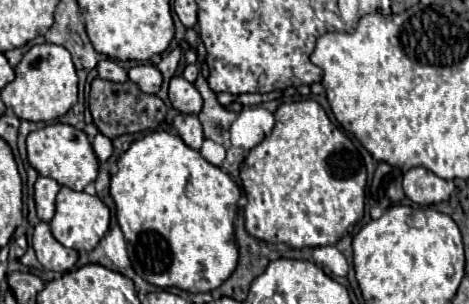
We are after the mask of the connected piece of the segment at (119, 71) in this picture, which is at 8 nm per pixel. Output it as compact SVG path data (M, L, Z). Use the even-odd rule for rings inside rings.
M112 59L100 61L100 63L96 65L96 69L98 69L98 77L108 79L108 81L120 81L120 83L122 83L122 81L128 79L126 69L124 69L122 65L118 65L116 61L112 61Z

